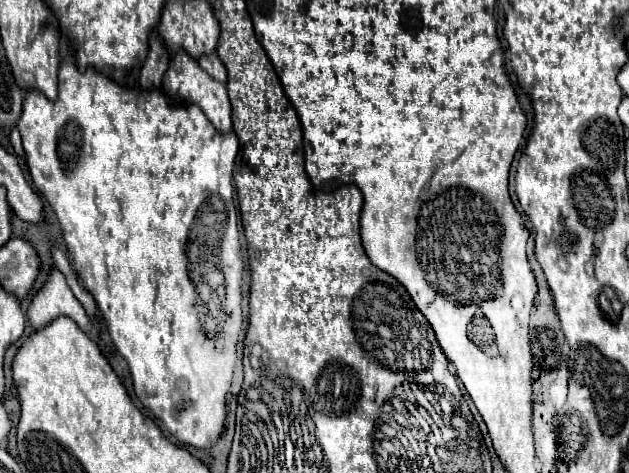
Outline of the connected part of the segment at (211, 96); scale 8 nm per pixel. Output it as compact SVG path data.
M177 50L177 54L171 58L169 68L165 72L165 78L163 78L163 90L175 100L185 100L185 102L193 102L193 104L201 106L201 110L213 122L213 126L217 126L217 130L221 130L221 132L231 130L231 104L227 98L227 86L213 80L199 66L197 60L189 58L189 54L185 50Z

